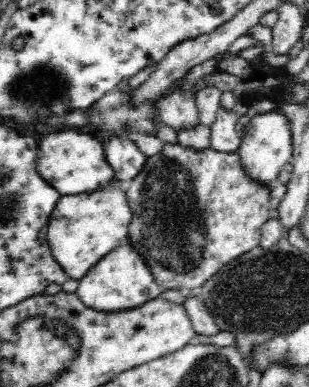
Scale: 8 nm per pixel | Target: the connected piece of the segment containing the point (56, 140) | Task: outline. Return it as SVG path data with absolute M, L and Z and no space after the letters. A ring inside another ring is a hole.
M59 130L46 135L39 143L39 173L62 195L93 193L115 183L115 170L107 161L102 139L87 131Z

